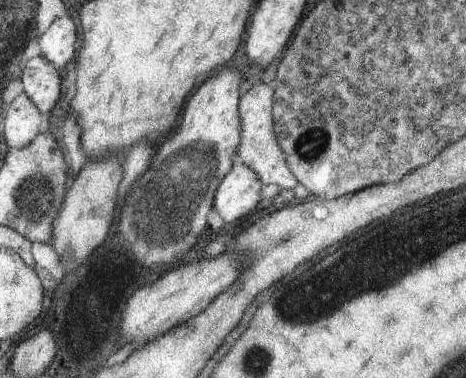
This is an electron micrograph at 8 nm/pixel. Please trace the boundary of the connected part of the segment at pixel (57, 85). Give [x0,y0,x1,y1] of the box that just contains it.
[21,55,61,113]

